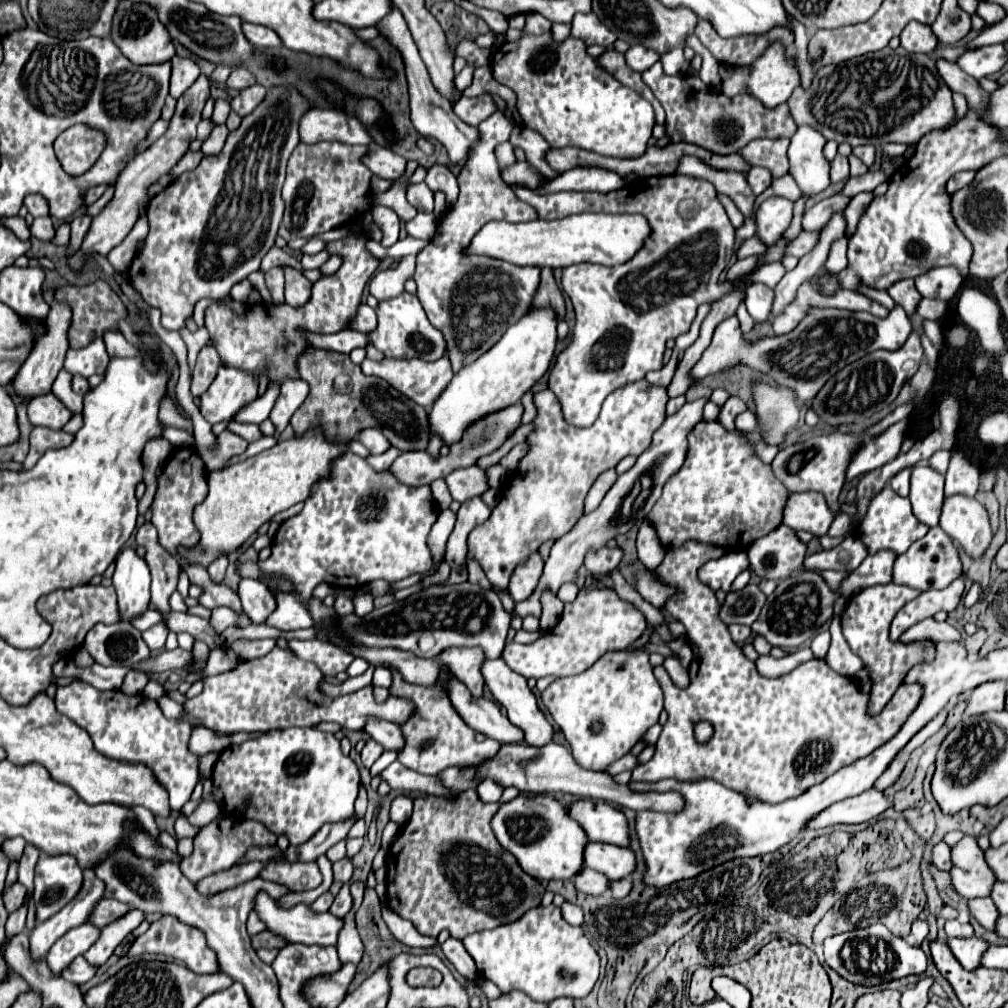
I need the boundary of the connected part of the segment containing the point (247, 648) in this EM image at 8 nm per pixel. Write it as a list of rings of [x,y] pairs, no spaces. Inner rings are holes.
[[[264,638],[264,640],[236,640],[230,644],[230,648],[240,654],[242,658],[256,658],[264,656],[272,646],[276,644],[274,638]]]

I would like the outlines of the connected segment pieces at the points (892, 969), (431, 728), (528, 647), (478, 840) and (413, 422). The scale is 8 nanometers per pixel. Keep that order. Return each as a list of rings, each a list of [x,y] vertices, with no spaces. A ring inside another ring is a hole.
[[[872,924],[862,930],[852,930],[826,938],[824,958],[826,964],[836,970],[842,978],[862,986],[878,986],[910,974],[926,972],[926,954],[922,952],[922,948],[914,948],[904,938],[894,936],[884,924]]]
[[[392,674],[392,676],[394,676],[394,684],[390,688],[390,694],[400,694],[404,698],[412,698],[412,702],[416,704],[416,718],[412,718],[412,722],[406,722],[402,726],[402,732],[406,738],[404,750],[398,752],[398,760],[402,762],[402,766],[406,766],[410,770],[418,770],[420,774],[438,774],[440,770],[446,770],[448,766],[480,764],[498,754],[500,744],[496,740],[486,738],[482,744],[478,744],[474,740],[474,730],[464,726],[464,720],[460,720],[456,710],[452,710],[452,704],[448,702],[448,698],[444,698],[444,694],[440,694],[440,690],[424,690],[424,686],[408,686],[408,684],[400,682],[400,678],[396,678],[396,674]],[[428,738],[434,740],[432,746],[426,750],[420,750],[420,746]]]
[[[580,588],[576,600],[564,604],[564,612],[554,628],[540,628],[540,638],[532,644],[506,644],[502,658],[526,680],[538,680],[544,676],[576,676],[588,670],[606,652],[626,648],[626,644],[634,642],[644,632],[644,626],[644,614],[634,604],[622,600],[614,588]]]
[[[476,790],[460,792],[456,798],[418,796],[414,800],[414,812],[400,828],[400,834],[392,842],[386,856],[386,896],[388,906],[400,918],[410,920],[420,934],[438,936],[440,930],[450,930],[454,938],[462,940],[472,932],[514,922],[520,918],[520,914],[524,914],[524,910],[540,904],[544,886],[524,874],[516,858],[502,850],[502,846],[496,842],[496,836],[490,828],[492,814],[496,814],[496,810],[498,804],[482,802]]]
[[[320,348],[308,350],[308,354],[300,358],[300,378],[310,384],[310,394],[290,420],[296,434],[320,424],[328,436],[348,440],[364,428],[378,428],[390,440],[390,444],[402,452],[428,448],[430,422],[426,408],[404,398],[384,380],[364,376],[360,366],[352,364],[348,354]]]

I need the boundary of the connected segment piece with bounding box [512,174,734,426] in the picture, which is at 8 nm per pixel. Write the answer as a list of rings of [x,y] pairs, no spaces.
[[[672,174],[656,178],[638,178],[626,184],[626,188],[600,194],[600,192],[556,192],[556,194],[534,194],[526,184],[512,184],[514,194],[534,206],[540,219],[554,220],[582,212],[620,214],[644,214],[652,226],[652,238],[644,244],[644,250],[626,262],[624,266],[568,266],[562,274],[562,290],[570,296],[576,310],[576,328],[570,334],[566,348],[558,354],[556,366],[550,372],[550,390],[558,396],[562,412],[572,426],[592,426],[600,414],[600,406],[614,390],[642,380],[648,372],[662,368],[666,342],[684,334],[700,304],[716,302],[724,288],[720,286],[720,274],[726,270],[734,250],[734,226],[730,224],[724,206],[716,198],[716,188],[708,180]]]

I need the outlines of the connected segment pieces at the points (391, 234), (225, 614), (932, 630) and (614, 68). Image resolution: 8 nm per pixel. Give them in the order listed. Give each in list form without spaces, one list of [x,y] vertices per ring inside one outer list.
[[[374,206],[372,208],[372,220],[380,226],[380,230],[384,232],[382,238],[382,246],[390,248],[392,244],[396,244],[398,240],[398,230],[400,230],[400,220],[396,216],[394,210],[386,208],[386,206]]]
[[[216,608],[216,610],[212,610],[212,616],[210,616],[210,626],[218,632],[218,634],[222,634],[228,626],[232,626],[232,624],[238,624],[238,626],[248,626],[250,622],[248,622],[248,618],[246,618],[246,614],[232,614],[230,610],[224,610],[224,608]]]
[[[927,618],[906,630],[899,638],[902,642],[932,639],[938,641],[956,641],[961,643],[961,634],[946,621],[937,622]]]
[[[608,50],[606,54],[602,54],[602,56],[598,58],[598,62],[600,62],[600,66],[604,66],[616,80],[620,80],[622,84],[630,86],[630,88],[632,88],[634,92],[638,92],[644,100],[648,100],[648,102],[652,104],[654,112],[656,112],[656,124],[664,124],[664,108],[662,108],[660,102],[654,98],[652,90],[648,90],[648,86],[642,82],[640,74],[634,72],[634,70],[626,64],[624,54],[620,54],[620,52],[616,52],[616,50]]]

